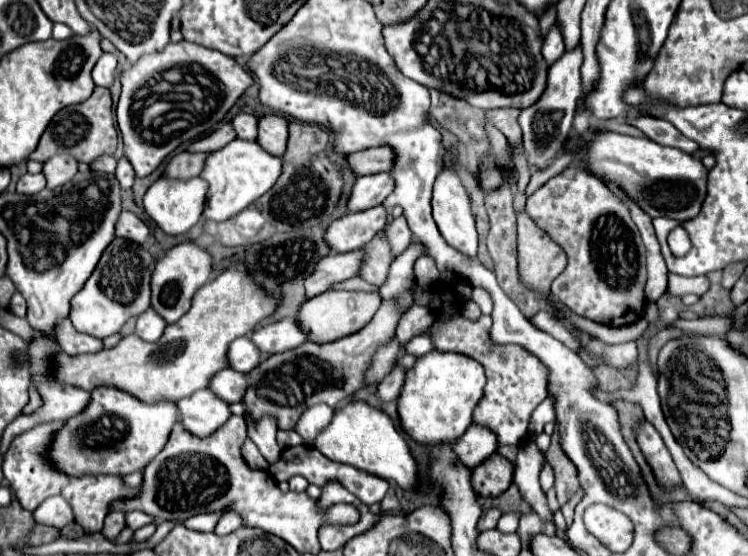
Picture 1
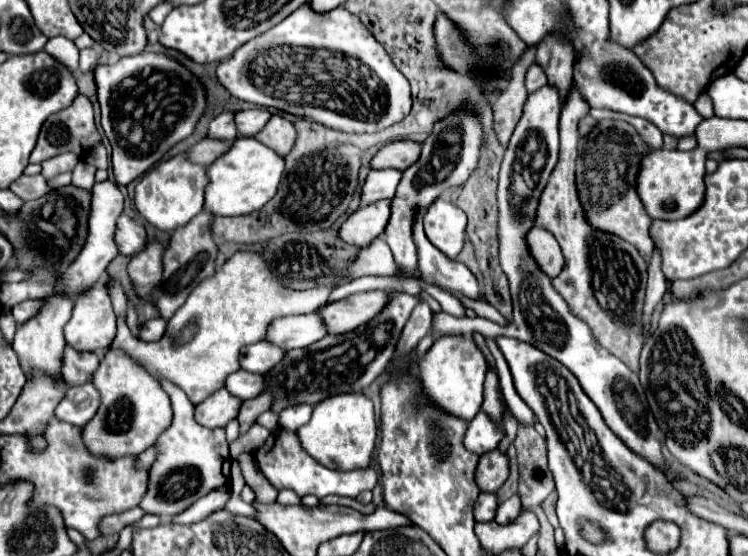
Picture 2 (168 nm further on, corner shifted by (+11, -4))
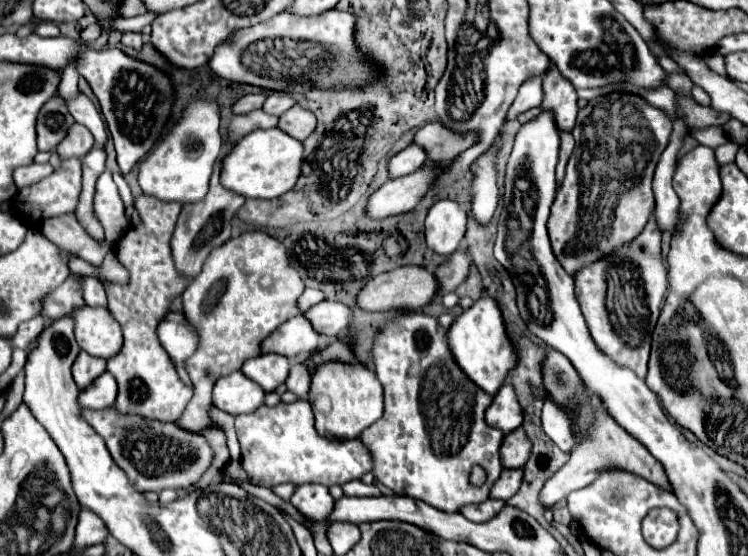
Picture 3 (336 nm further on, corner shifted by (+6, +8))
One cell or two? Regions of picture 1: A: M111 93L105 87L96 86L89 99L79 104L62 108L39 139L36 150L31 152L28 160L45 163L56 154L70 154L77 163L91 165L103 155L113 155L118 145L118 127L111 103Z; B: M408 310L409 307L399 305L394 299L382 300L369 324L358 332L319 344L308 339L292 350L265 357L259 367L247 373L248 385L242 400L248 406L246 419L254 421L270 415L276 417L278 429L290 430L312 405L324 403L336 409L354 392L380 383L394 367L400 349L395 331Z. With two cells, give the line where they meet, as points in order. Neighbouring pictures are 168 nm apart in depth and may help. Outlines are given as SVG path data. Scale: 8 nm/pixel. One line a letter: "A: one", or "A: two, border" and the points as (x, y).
A: one
B: two, border (394, 336), (390, 342), (385, 343), (374, 354), (371, 365), (366, 371), (366, 385)

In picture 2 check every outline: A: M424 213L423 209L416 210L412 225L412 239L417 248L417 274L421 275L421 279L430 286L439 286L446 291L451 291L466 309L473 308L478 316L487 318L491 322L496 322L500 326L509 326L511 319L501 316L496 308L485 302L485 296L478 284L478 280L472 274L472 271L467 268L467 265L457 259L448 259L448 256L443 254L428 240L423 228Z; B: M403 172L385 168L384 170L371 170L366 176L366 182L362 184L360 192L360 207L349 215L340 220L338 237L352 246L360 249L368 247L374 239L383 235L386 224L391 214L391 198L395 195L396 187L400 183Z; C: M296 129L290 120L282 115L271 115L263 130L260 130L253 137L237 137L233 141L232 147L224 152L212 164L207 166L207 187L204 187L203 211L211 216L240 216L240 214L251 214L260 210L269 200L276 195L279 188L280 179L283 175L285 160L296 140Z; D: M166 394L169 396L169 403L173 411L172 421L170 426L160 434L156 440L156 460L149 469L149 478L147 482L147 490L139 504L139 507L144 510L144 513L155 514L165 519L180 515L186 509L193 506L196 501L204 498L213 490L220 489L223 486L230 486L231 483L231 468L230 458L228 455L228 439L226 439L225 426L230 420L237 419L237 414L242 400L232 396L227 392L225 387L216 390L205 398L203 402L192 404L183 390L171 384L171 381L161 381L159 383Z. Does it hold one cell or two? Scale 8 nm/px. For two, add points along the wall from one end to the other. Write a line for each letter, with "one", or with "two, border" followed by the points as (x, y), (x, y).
A: two, border (452, 292), (455, 291), (466, 297), (484, 301)
B: two, border (390, 200), (379, 199), (360, 207)
C: two, border (253, 137), (268, 146), (283, 157)
D: two, border (195, 404), (192, 417), (198, 423), (210, 428), (224, 427)

